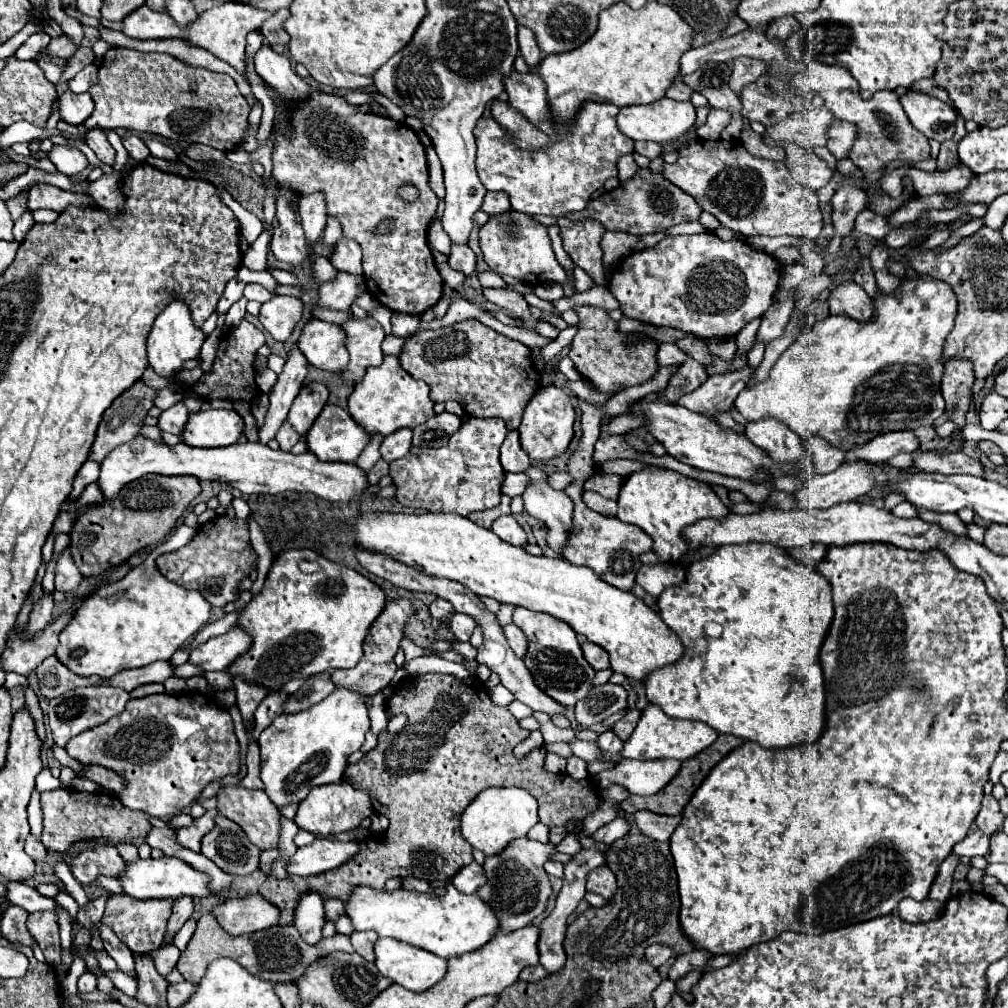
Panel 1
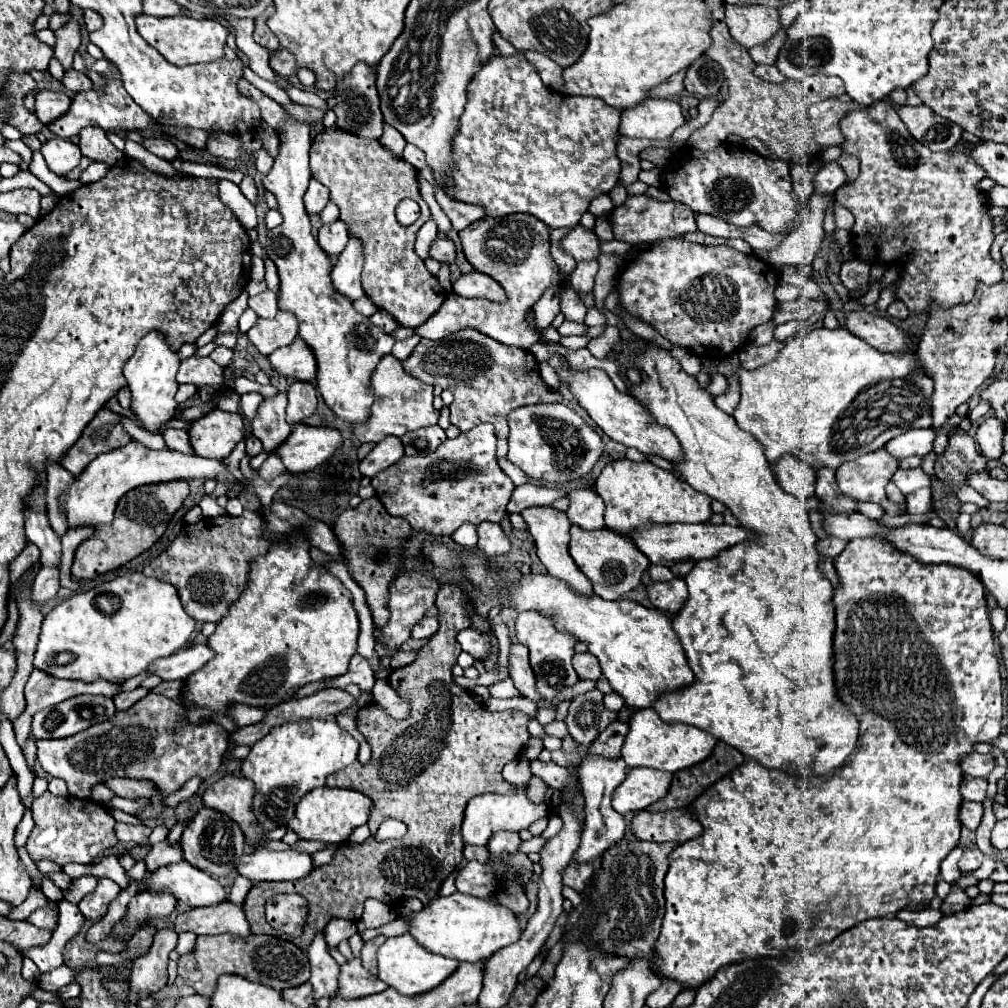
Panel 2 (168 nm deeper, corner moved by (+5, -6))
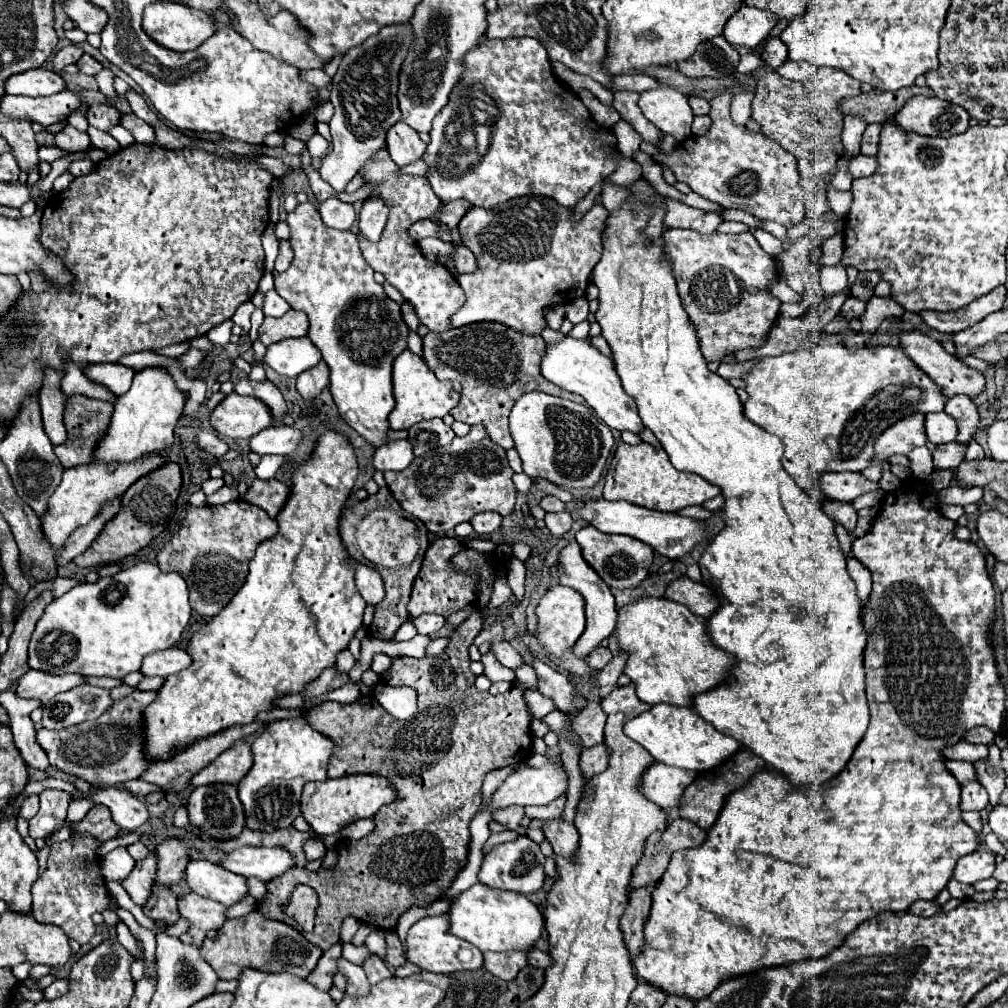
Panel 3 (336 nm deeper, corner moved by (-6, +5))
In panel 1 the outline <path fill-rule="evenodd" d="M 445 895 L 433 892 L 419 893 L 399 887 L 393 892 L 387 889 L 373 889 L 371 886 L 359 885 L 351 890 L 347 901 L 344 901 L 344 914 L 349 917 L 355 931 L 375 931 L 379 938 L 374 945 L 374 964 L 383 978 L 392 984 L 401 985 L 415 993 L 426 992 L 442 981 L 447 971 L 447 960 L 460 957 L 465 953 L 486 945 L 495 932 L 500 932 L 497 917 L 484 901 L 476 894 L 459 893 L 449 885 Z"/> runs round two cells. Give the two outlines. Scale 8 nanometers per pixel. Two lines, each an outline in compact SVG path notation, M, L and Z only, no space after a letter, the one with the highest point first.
M359 885L344 901L344 914L355 931L375 931L379 938L392 938L434 953L443 959L460 957L486 945L495 932L500 932L497 917L476 894L459 893L449 885L445 895L419 893L399 887L393 892Z
M378 938L374 945L374 954L374 964L383 978L415 993L423 993L434 988L442 981L447 971L446 959L392 938Z

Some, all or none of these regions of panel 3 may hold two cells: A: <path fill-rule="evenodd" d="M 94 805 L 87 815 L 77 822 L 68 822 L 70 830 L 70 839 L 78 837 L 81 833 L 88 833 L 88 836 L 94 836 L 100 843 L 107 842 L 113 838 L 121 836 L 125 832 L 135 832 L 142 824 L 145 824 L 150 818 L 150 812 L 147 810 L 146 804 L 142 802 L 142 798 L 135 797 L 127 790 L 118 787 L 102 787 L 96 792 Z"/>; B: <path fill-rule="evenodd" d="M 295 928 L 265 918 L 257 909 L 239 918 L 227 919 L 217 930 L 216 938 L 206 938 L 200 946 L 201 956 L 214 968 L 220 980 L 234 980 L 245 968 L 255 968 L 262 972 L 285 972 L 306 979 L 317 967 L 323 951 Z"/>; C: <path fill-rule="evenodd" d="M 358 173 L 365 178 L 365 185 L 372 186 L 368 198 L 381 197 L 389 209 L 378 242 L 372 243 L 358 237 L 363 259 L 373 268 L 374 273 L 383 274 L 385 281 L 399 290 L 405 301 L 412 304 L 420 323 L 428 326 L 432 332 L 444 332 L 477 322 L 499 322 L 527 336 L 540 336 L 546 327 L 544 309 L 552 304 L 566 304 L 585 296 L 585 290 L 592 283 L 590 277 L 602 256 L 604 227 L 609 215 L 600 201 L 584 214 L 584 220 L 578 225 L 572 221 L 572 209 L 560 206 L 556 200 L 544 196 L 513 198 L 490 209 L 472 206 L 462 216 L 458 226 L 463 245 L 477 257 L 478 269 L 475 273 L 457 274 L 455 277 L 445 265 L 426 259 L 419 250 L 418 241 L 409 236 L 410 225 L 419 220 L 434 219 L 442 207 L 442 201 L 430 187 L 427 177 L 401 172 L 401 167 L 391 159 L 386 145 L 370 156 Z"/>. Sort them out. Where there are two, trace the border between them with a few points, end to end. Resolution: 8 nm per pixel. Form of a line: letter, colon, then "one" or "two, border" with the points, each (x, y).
A: two, border (95, 803), (102, 803), (108, 809), (112, 820), (123, 832)
B: one
C: two, border (456, 277), (455, 279), (465, 299), (464, 303), (448, 319), (450, 328)

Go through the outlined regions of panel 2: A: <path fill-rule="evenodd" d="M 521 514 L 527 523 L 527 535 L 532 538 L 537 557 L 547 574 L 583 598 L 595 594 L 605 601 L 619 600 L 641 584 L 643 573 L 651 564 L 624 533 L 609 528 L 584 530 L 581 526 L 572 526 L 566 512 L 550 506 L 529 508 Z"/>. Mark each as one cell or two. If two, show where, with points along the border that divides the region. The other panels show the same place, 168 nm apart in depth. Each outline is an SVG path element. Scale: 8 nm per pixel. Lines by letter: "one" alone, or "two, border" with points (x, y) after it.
A: two, border (572, 526), (569, 529), (568, 552), (577, 568), (591, 583), (592, 590), (595, 593)

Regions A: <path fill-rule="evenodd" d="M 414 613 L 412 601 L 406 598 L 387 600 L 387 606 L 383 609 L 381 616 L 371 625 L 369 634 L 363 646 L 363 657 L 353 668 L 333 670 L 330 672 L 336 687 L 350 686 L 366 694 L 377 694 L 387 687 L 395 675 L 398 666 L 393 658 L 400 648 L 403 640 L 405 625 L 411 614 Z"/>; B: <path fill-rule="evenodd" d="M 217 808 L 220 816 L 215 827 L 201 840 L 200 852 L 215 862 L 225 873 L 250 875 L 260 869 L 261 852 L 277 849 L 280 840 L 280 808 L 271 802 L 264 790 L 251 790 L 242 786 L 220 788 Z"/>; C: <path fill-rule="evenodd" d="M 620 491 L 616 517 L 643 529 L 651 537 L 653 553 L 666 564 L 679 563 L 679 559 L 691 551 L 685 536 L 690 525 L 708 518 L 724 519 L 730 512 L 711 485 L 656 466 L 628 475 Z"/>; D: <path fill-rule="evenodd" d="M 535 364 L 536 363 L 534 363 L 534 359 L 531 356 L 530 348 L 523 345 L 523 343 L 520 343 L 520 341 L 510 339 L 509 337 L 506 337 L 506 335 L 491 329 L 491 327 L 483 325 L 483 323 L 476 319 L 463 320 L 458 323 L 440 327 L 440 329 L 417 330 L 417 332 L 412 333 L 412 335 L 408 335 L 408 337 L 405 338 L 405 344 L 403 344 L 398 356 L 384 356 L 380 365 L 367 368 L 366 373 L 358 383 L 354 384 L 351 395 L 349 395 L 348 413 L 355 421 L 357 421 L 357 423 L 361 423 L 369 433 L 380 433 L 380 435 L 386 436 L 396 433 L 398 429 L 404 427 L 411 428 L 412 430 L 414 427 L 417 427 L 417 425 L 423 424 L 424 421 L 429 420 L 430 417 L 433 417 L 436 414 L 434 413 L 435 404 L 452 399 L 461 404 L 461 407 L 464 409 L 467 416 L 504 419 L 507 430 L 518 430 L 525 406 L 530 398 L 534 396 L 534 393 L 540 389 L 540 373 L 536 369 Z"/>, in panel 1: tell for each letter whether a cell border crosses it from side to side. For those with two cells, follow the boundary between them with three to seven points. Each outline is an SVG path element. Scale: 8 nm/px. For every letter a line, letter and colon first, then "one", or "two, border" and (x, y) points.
A: one
B: two, border (220, 816), (226, 816), (236, 822), (244, 834), (262, 851)
C: one
D: two, border (398, 356), (398, 364), (415, 378), (421, 379), (428, 386), (429, 397), (435, 403)

